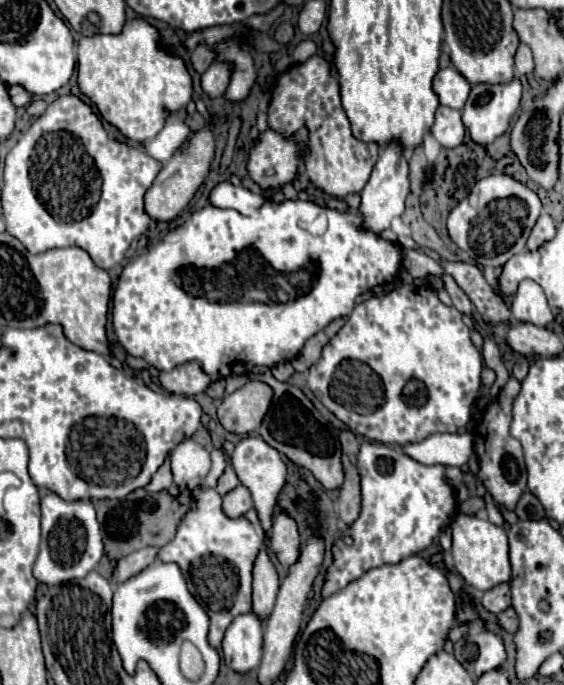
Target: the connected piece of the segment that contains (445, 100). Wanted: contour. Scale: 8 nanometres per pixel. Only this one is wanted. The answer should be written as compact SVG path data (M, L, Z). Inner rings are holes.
M448 66L436 74L434 92L438 94L442 106L462 110L470 94L470 82L454 66Z

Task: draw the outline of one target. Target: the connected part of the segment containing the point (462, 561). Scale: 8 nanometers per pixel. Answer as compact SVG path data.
M458 514L452 520L452 560L454 560L454 568L464 578L464 582L482 592L510 580L506 532L504 528L494 526L492 522L482 520L478 516Z

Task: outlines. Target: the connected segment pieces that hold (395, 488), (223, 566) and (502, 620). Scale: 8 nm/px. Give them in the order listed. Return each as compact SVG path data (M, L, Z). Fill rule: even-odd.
M364 442L358 454L358 468L362 478L362 510L360 520L350 528L354 544L346 546L338 540L332 548L334 564L328 568L322 590L324 598L360 578L368 568L388 562L394 564L426 550L458 510L456 492L446 480L444 466L422 466L392 446Z
M196 488L194 490L196 510L190 510L176 532L176 540L170 542L170 548L162 548L160 556L162 560L176 560L186 576L190 580L188 588L200 602L200 606L210 616L210 644L214 648L220 648L224 630L236 618L238 614L250 612L252 598L250 598L250 572L252 572L252 560L256 558L256 552L262 548L262 540L256 534L254 526L246 520L228 520L222 512L222 498L216 490L208 488Z
M506 608L504 612L498 614L498 624L500 624L506 632L514 634L514 632L516 632L516 612L514 612L512 608Z

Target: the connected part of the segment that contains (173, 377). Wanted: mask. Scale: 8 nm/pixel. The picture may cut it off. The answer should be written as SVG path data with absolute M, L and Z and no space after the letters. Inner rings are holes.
M182 364L172 372L160 372L160 384L172 394L196 396L208 388L210 378L200 372L198 364Z

